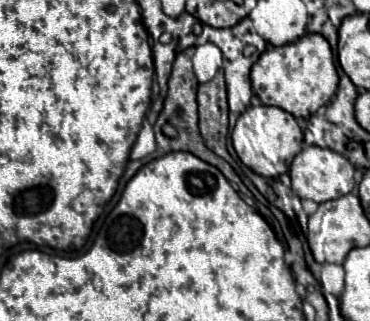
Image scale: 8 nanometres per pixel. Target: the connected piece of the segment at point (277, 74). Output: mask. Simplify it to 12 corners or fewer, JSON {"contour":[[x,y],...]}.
{"contour":[[322,35],[270,47],[252,67],[264,105],[308,119],[338,89]]}

